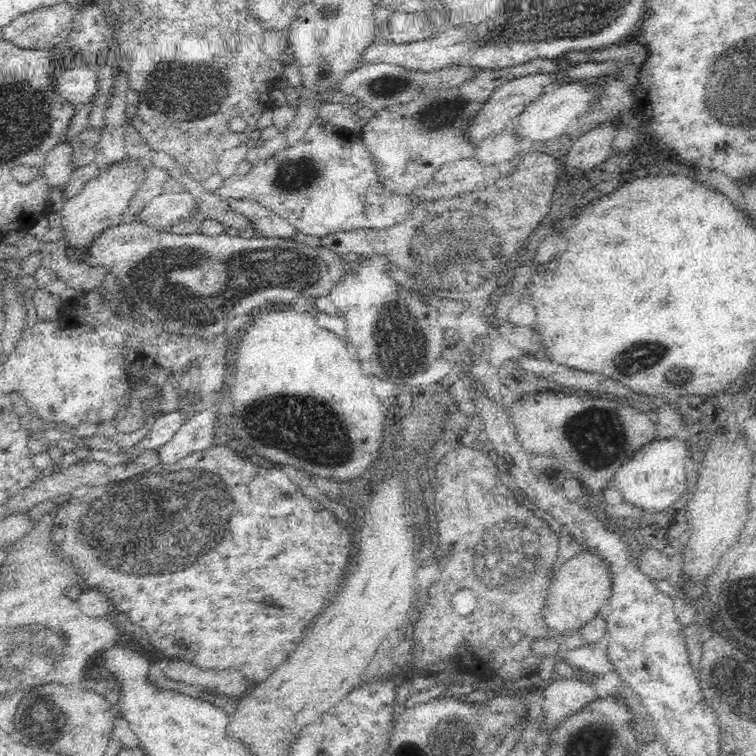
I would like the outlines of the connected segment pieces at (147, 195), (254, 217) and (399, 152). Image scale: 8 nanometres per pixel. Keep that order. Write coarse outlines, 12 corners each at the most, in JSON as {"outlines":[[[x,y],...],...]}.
{"outlines":[[[148,169],[146,180],[134,192],[124,221],[131,222],[171,178],[168,171]],[[227,199],[257,234],[291,239],[299,230],[254,200]],[[560,61],[481,69],[460,86],[378,110],[362,129],[382,186],[424,186],[473,158],[465,132],[509,80]]]}

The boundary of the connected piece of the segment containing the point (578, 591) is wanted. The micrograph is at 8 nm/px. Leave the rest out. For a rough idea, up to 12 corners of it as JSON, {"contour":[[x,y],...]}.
{"contour":[[583,549],[554,574],[544,623],[561,638],[608,609],[609,564]]}

